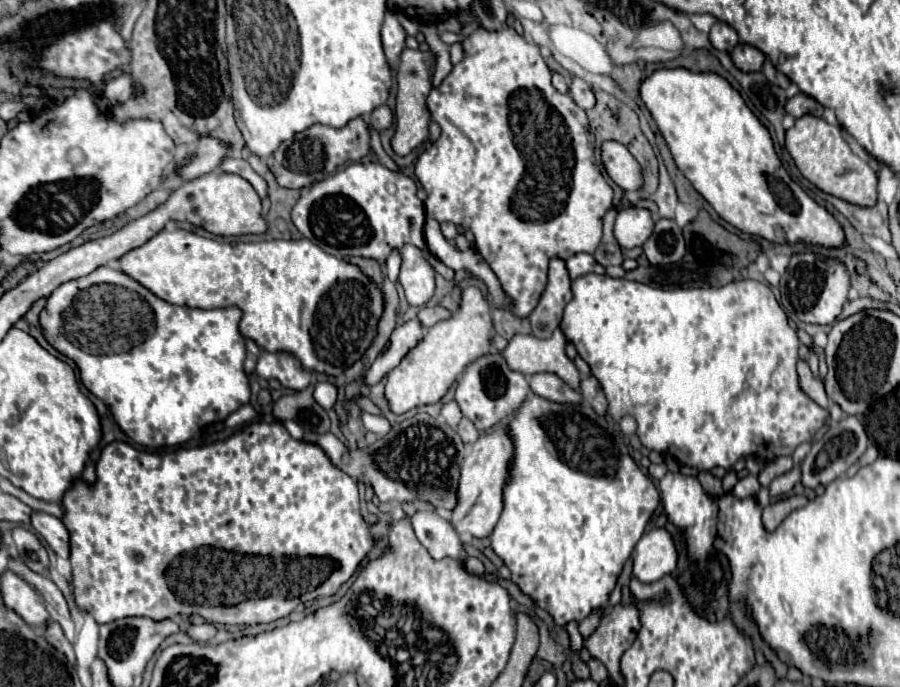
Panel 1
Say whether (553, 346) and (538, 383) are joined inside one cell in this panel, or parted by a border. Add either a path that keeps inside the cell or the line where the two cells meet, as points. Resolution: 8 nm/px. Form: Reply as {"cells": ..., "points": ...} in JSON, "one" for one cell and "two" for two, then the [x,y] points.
{"cells":"two","points":[[528,377],[539,372],[555,373],[572,389],[579,391]]}

